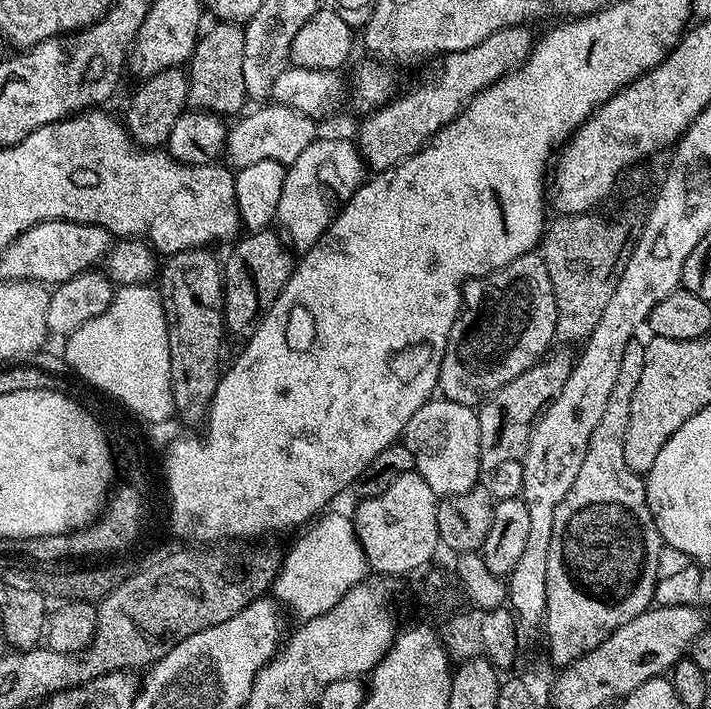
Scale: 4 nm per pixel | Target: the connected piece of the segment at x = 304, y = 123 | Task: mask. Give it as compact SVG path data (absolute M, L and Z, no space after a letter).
M268 102L260 107L264 106L265 108L260 108L257 112L249 111L241 115L235 121L237 124L233 123L228 129L228 136L224 139L224 156L233 169L254 166L254 162L263 160L273 160L285 166L293 164L298 154L302 154L302 150L306 150L310 142L318 139L317 121L313 117L303 116L300 112L275 102Z

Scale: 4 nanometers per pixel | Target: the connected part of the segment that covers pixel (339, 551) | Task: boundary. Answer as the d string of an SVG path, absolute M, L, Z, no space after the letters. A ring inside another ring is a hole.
M325 511L307 529L309 532L298 537L292 549L283 553L280 570L276 573L275 599L285 609L288 607L300 622L326 614L326 610L338 606L340 599L370 572L368 559L356 537L355 523L342 513L332 511Z

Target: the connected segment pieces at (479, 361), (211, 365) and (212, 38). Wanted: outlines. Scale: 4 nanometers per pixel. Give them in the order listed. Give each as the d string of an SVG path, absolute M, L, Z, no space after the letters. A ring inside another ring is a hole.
M529 254L514 258L514 262L464 285L460 314L440 363L439 395L450 402L479 406L506 382L530 370L555 340L556 299L544 257Z
M187 248L185 252L176 252L172 256L167 257L163 261L162 267L158 272L158 291L161 300L164 301L164 313L166 314L166 322L168 323L168 341L170 342L170 386L172 387L172 407L177 417L181 416L188 424L205 423L208 407L212 404L214 398L214 390L218 386L220 377L222 375L222 363L220 364L220 339L226 336L226 329L224 327L224 278L222 275L222 264L218 259L216 260L215 251L208 248Z
M216 22L213 25L196 41L192 58L186 64L188 103L196 110L215 112L224 118L235 117L245 111L244 103L250 100L246 94L246 78L242 78L244 29L236 22Z

